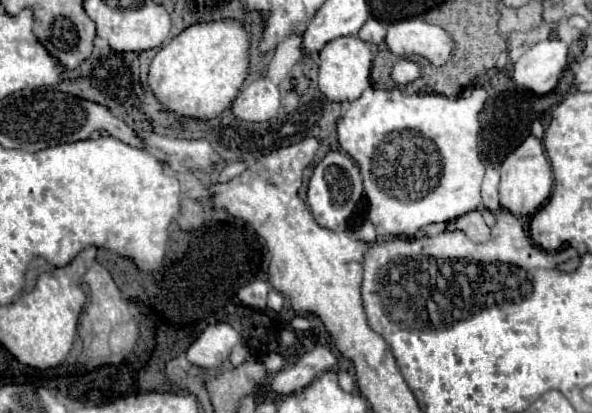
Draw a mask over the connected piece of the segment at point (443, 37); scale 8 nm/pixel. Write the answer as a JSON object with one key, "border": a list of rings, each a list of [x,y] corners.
{"border":[[[418,17],[392,23],[384,43],[394,55],[426,57],[436,65],[446,63],[452,51],[452,39],[444,33],[444,29],[420,21]]]}

